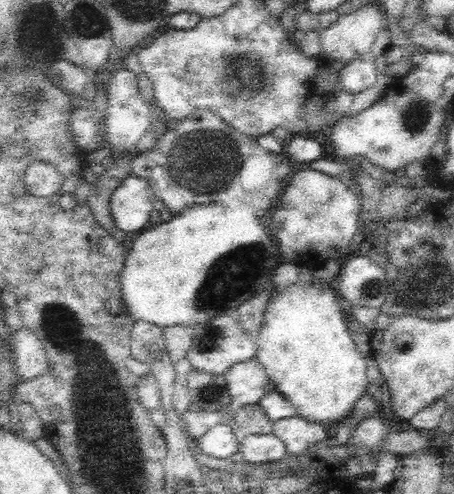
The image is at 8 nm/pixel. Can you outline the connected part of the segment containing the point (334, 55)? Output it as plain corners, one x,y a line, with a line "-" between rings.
363,6
354,9
351,13
340,15
328,28
321,29
318,33
322,46
320,57
324,63
330,65
334,61
344,63
356,60
365,52
370,52
376,41
378,33
386,27
385,15
376,6

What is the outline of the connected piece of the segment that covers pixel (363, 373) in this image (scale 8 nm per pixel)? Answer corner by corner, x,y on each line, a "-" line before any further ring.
313,283
293,284
281,291
282,292
277,293
273,300
269,302
260,328
260,334
258,334
256,340
257,350
254,357
265,369
266,375
271,381
271,389
277,390
282,396
288,399
288,402
292,403
292,406
296,408
296,415
310,422
320,423
327,427
330,422
336,422
342,420
345,416
348,416
356,402
360,400
360,397
368,392
368,366
366,366
366,360
364,360
364,356
362,356
362,352
360,352
360,344
358,344
355,334
349,330
349,325
344,320
348,314
347,308
341,307
340,304
338,304
338,296
336,296
336,294
333,294
333,292
326,292
326,290
320,290
320,288
316,288
316,285
314,286

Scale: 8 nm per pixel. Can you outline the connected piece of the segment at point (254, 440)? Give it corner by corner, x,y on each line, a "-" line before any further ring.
272,434
246,435
239,444
239,452
251,467
255,464
277,461
287,455
284,441

